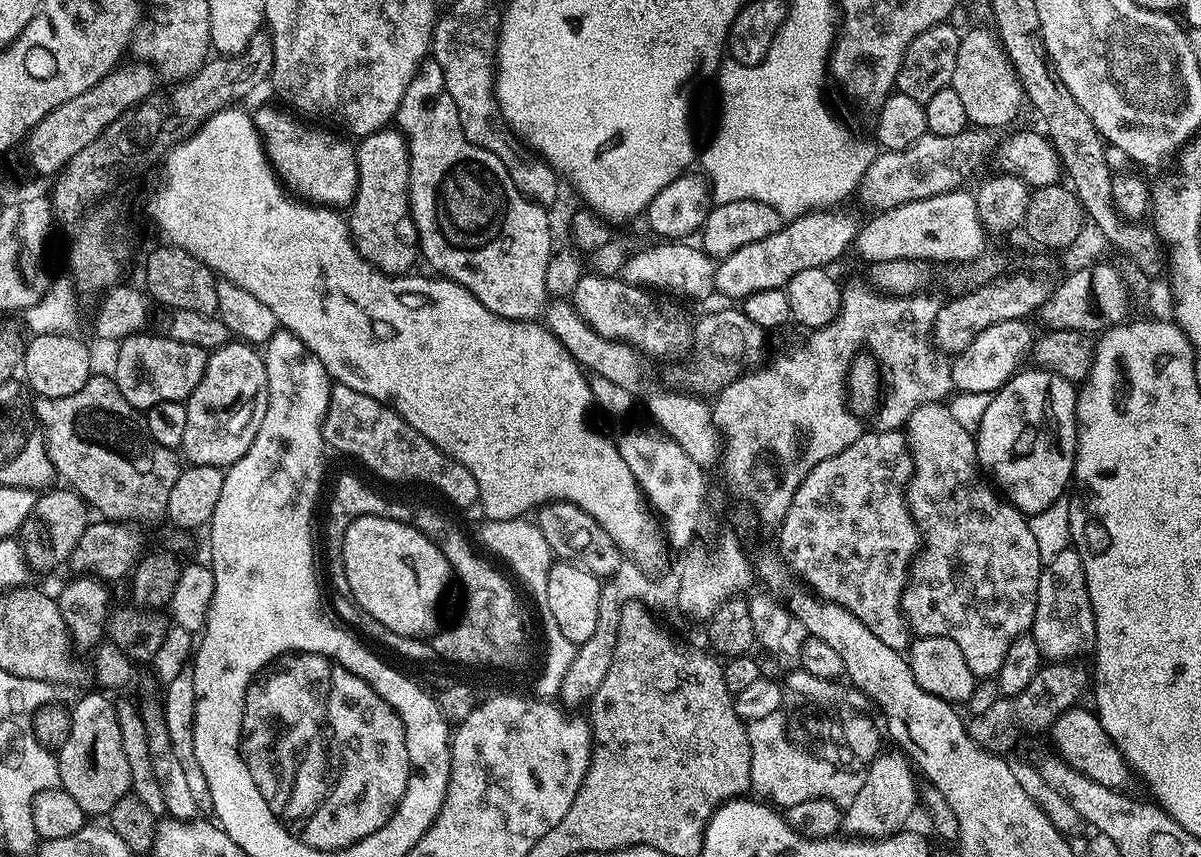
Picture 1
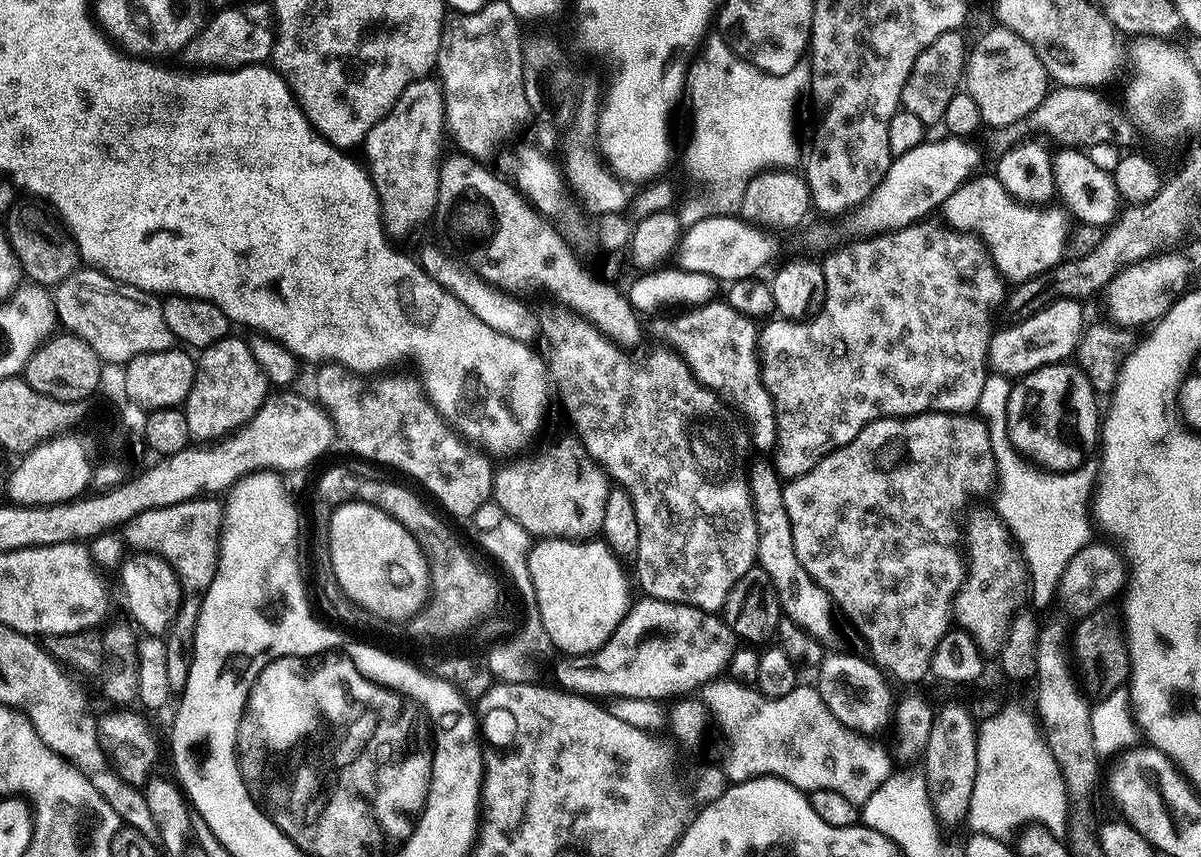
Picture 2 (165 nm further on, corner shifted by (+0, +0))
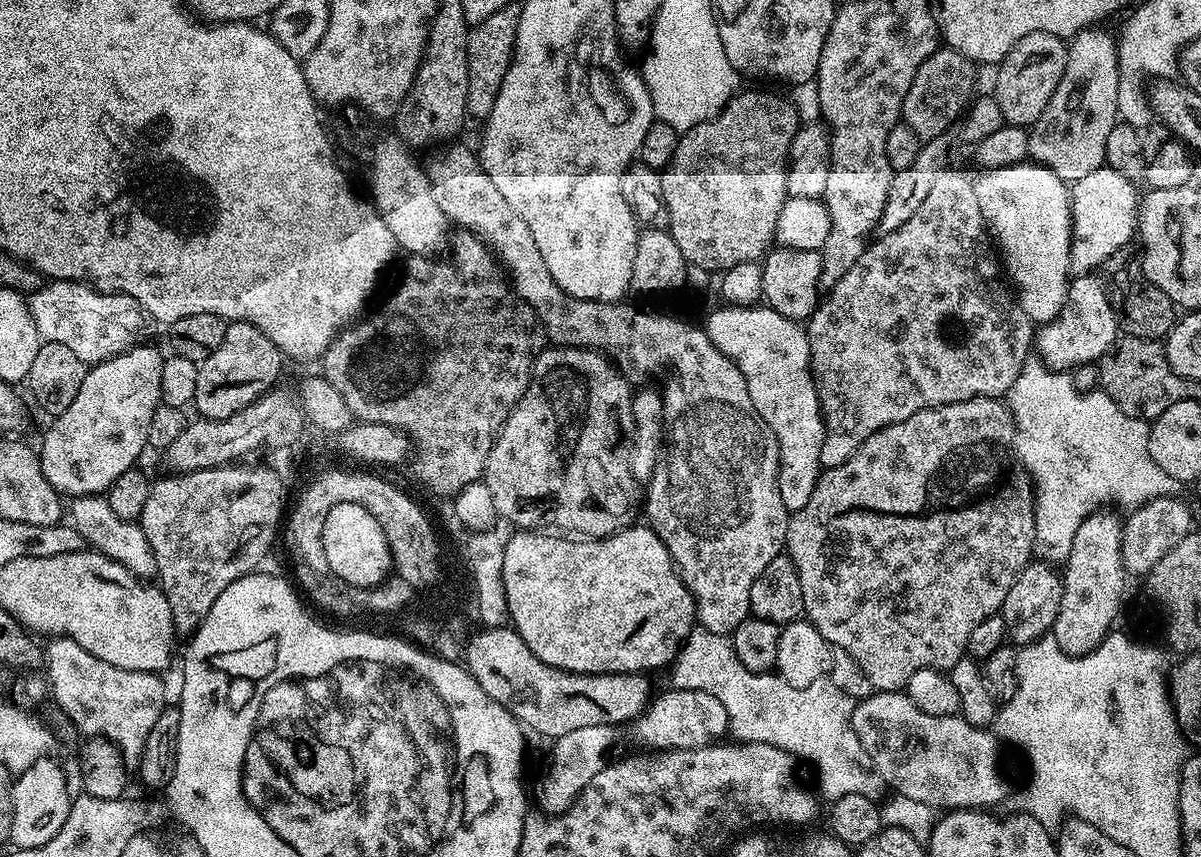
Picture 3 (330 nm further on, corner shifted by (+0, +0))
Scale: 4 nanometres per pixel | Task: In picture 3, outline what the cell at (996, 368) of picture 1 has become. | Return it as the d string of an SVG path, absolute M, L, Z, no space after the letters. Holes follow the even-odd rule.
M1089 274L1077 276L1068 285L1068 298L1064 301L1064 308L1059 316L1049 324L1039 325L1038 334L1034 336L1034 352L1037 357L1055 372L1068 372L1082 364L1090 364L1099 361L1100 357L1116 343L1118 339L1118 312L1112 309L1108 301L1108 292L1104 284L1099 280L1099 275Z

